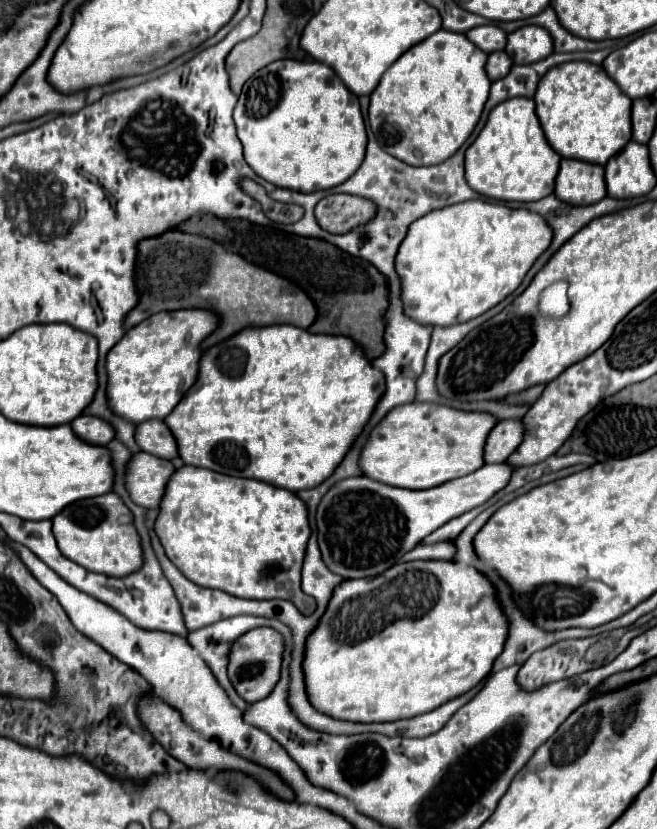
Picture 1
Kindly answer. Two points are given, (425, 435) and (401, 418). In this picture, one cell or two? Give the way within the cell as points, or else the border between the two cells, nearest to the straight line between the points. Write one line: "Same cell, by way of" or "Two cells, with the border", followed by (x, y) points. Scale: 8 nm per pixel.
Same cell, by way of (427, 424), (415, 418)

